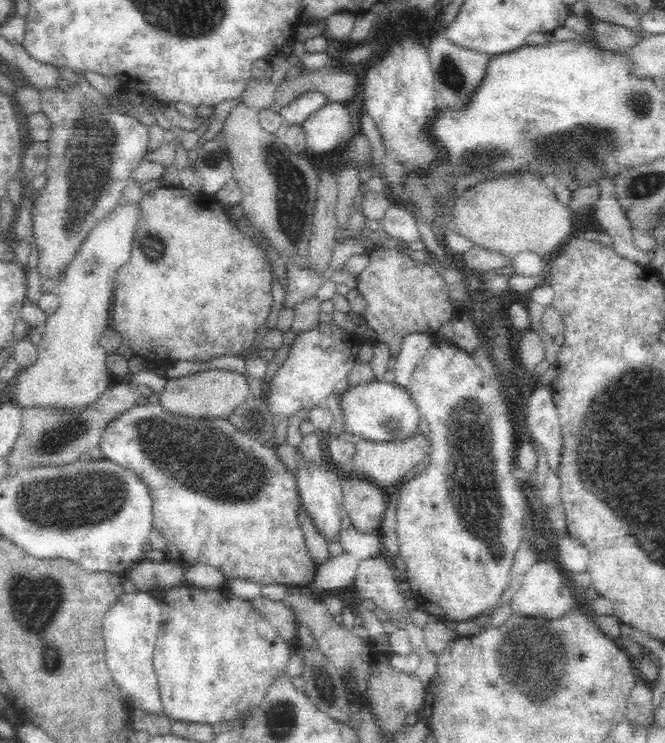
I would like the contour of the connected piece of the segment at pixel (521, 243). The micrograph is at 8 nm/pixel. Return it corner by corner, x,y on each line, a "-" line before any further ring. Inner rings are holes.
532,168
493,174
474,182
457,194
453,211
456,232
470,238
476,245
498,249
512,257
521,250
530,249
549,258
573,229
570,208
558,201
554,189
548,188
542,174

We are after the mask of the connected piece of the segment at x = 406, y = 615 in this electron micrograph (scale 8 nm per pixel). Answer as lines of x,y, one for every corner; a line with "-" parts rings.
370,556
370,558
364,558
362,562
360,562
360,572
356,570
353,584
356,590
358,590
359,598
370,598
370,600
374,600
375,605
382,608
382,610
388,614
388,618
390,618
398,628
406,631
406,634
411,640
412,648
416,651
420,651
420,653
424,655
424,662
420,664
420,668
416,670
415,674
418,675
420,680
426,685
430,682
431,676
435,671
436,654
428,650
424,641
425,638
422,629
412,622
412,614
410,614
410,609
406,607
406,595
400,593
395,578
395,570
390,570
390,568
388,568
384,557

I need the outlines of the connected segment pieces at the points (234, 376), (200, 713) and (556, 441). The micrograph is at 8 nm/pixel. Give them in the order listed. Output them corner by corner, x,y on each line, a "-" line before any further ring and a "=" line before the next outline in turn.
234,368
222,370
202,370
188,374
183,378
166,379
164,390
159,392
160,402
174,413
182,415
222,415
228,417
230,412
244,402
250,395
248,373
=
184,586
176,590
168,590
157,595
161,606
161,622
156,635
153,648
153,667
156,674
156,682
159,688
159,706
160,713
171,722
196,722
204,724
214,724
224,722
234,718
234,716
244,712
244,710
254,710
255,706
261,701
264,691
270,682
271,676
276,671
285,671
288,656
291,654
290,642
284,642
278,638
278,635
270,628
266,619
251,610
248,601
240,601
232,596
224,586
221,588
199,589
196,587
=
538,386
529,396
527,406
526,421
532,432
533,441
544,448
548,464
555,472
559,461
562,436
557,410
551,397
551,389

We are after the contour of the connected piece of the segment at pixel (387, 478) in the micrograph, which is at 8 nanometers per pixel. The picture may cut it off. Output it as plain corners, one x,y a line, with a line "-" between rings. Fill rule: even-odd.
416,428
410,436
400,440
386,440
386,442
374,442
365,439
356,439
356,458
348,465
352,471
366,475
368,480
374,479
380,486
391,490
406,472
415,470
424,460
429,458
433,443
431,438
426,436
422,430

